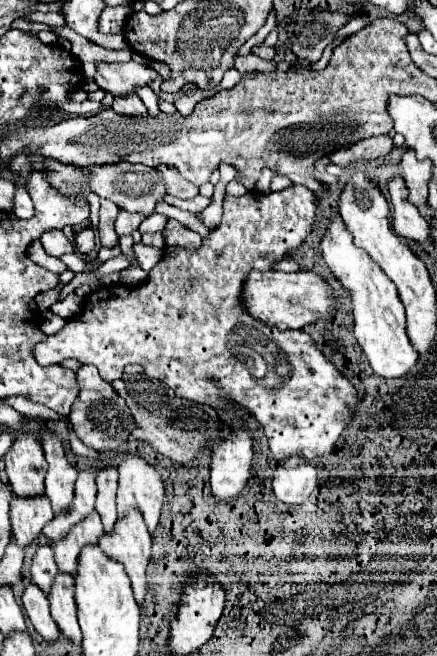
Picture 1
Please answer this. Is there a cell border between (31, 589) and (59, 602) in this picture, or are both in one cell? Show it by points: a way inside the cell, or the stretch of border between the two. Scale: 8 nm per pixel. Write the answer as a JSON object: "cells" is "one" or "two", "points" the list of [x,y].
{"cells":"two","points":[[47,593],[48,600],[50,601],[51,615],[54,619],[54,622],[58,625],[60,632]]}

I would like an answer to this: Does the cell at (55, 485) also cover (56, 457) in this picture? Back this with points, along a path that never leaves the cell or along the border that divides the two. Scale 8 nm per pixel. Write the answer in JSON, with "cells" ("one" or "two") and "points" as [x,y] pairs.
{"cells":"one","points":[[53,472]]}

